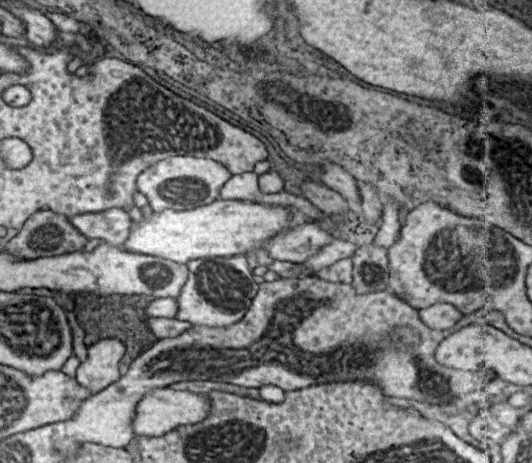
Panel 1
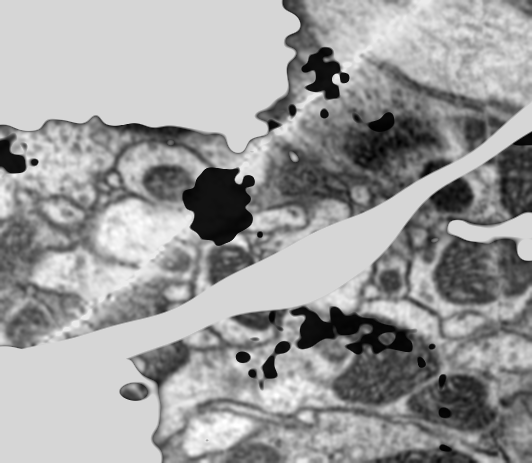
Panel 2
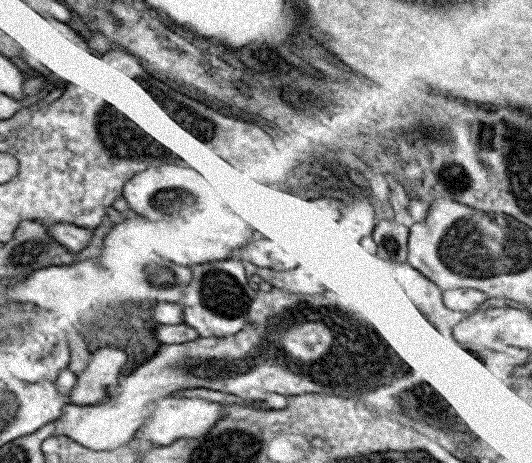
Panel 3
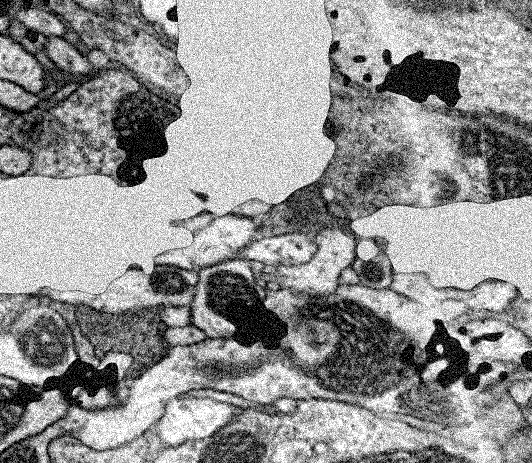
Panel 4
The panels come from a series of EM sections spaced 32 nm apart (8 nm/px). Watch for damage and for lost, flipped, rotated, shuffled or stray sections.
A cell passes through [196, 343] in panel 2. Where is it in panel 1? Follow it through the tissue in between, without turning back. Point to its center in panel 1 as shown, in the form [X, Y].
[163, 328]

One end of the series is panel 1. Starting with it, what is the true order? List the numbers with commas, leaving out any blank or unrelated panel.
1, 3, 4, 2

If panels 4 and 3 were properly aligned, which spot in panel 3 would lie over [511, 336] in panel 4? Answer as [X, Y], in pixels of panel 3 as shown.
[531, 323]

